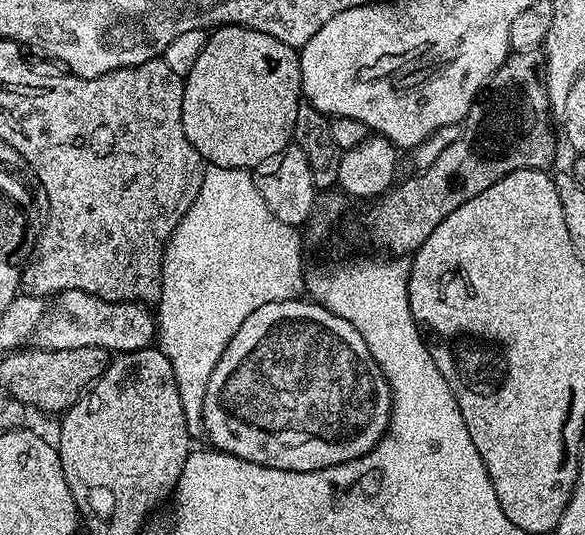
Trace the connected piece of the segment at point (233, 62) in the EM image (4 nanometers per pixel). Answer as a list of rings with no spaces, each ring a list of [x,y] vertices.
[[[216,27],[208,34],[205,49],[201,49],[197,61],[193,61],[193,69],[189,69],[183,79],[181,125],[185,125],[185,137],[189,137],[189,145],[197,149],[204,164],[254,169],[292,142],[302,93],[301,65],[296,48],[251,27]]]

